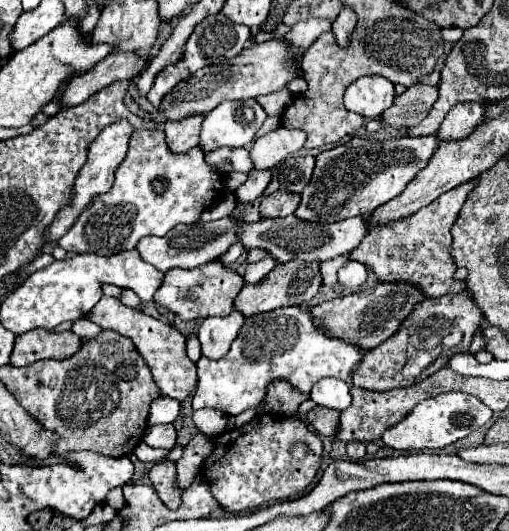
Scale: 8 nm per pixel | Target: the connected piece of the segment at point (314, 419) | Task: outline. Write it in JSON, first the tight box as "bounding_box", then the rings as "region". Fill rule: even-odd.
{"bounding_box":[307,407,341,439],"region":[[[315,407],[307,415],[307,421],[309,421],[311,429],[315,429],[319,435],[335,439],[335,433],[337,433],[337,427],[339,427],[339,415],[341,415],[339,411],[333,411],[333,409],[327,409],[327,407]]]}

